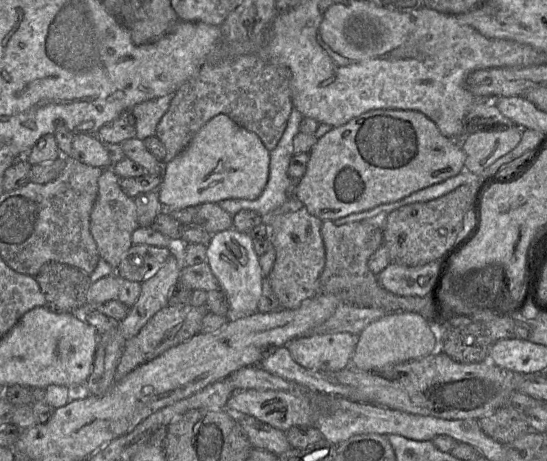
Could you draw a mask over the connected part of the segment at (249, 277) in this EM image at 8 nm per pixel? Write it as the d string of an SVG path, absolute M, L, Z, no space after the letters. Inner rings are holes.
M231 227L212 234L206 247L206 262L227 297L231 314L242 317L256 313L264 275L259 256L254 249L253 238Z

